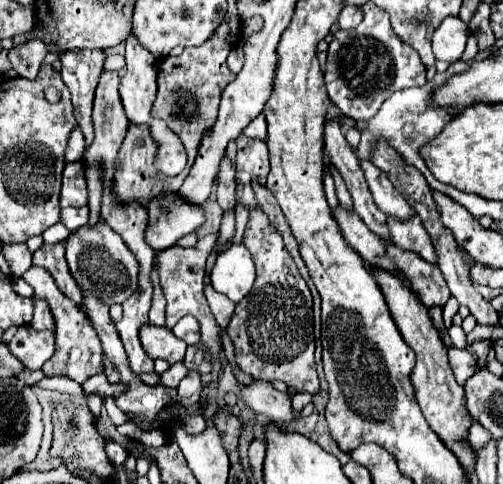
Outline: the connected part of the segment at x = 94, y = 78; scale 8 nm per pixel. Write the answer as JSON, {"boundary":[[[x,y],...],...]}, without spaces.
{"boundary":[[[70,51],[70,55],[60,55],[62,59],[62,79],[72,95],[74,115],[78,127],[84,133],[86,149],[94,139],[92,129],[92,99],[94,87],[102,75],[104,65],[104,51]]]}

